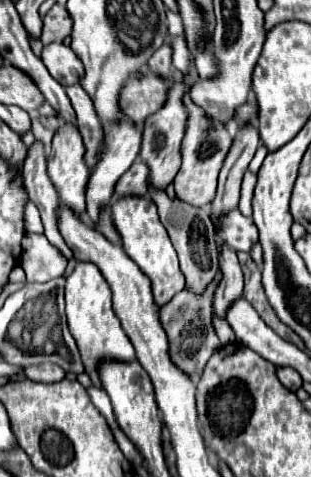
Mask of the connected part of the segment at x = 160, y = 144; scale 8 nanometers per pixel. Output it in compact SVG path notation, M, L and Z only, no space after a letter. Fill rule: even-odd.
M190 61L190 73L184 75L184 83L174 83L166 105L162 107L162 111L156 111L154 115L150 115L144 121L144 139L142 139L142 151L140 151L140 159L150 165L150 181L154 185L154 189L166 191L166 187L174 181L174 175L180 169L180 143L184 137L184 129L186 129L186 107L182 103L182 95L190 89L190 85L194 81L198 81L198 73L194 69L194 63Z

